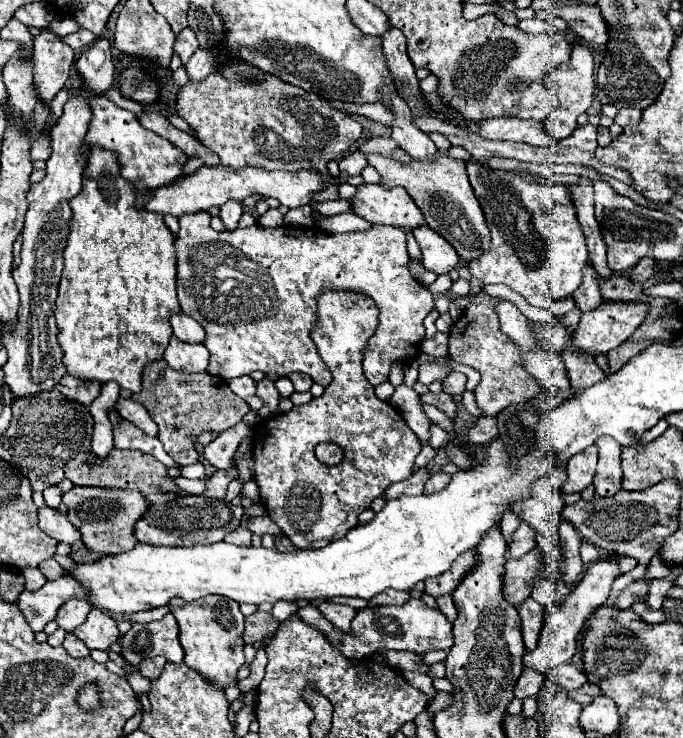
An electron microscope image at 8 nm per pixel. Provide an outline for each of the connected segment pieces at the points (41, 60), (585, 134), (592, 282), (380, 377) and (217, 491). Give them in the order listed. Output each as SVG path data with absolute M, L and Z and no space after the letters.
M43 32L35 38L33 62L39 98L45 106L49 106L57 92L65 86L73 64L73 50L67 44L61 44L59 36Z
M585 124L573 132L573 136L567 136L563 140L555 140L561 146L569 148L579 148L585 152L595 152L597 150L597 128L591 124Z
M585 264L585 268L583 268L583 282L573 292L573 298L575 298L577 306L581 308L581 312L591 312L603 300L601 290L599 290L599 280L589 264Z
M197 212L195 216L179 218L181 230L175 238L177 250L177 292L181 310L195 318L205 328L203 344L211 352L207 372L223 380L251 374L261 370L263 374L275 372L279 376L289 376L291 372L301 372L311 376L313 382L329 386L329 368L317 356L317 348L309 336L311 326L317 316L317 296L329 288L333 290L353 290L371 296L381 314L379 328L369 340L363 358L365 376L373 386L389 380L391 366L395 362L409 362L419 354L417 344L425 338L425 316L433 310L433 296L427 286L419 284L409 272L407 236L405 230L387 224L371 224L367 230L347 232L347 234L327 234L319 228L263 228L249 226L237 228L237 232L215 232L209 222L209 212Z
M233 468L233 472L227 472L227 474L219 470L217 476L211 476L209 486L207 486L207 490L203 492L203 496L223 500L223 498L225 498L225 488L227 488L227 484L229 484L235 476L237 476L237 468Z

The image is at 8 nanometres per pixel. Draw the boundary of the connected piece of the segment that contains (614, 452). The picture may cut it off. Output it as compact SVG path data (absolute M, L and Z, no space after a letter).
M603 436L597 440L599 446L599 464L595 470L593 486L595 486L595 496L607 498L615 496L621 490L621 444L617 444L613 438Z

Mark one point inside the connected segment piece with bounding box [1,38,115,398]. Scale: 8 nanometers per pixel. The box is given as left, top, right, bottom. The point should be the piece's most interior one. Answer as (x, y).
(34, 364)

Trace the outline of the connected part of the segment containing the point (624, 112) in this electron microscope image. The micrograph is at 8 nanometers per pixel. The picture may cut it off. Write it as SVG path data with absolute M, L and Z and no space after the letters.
M621 108L617 118L615 118L615 124L619 124L619 126L637 124L639 120L641 120L641 110L637 110L637 108Z

